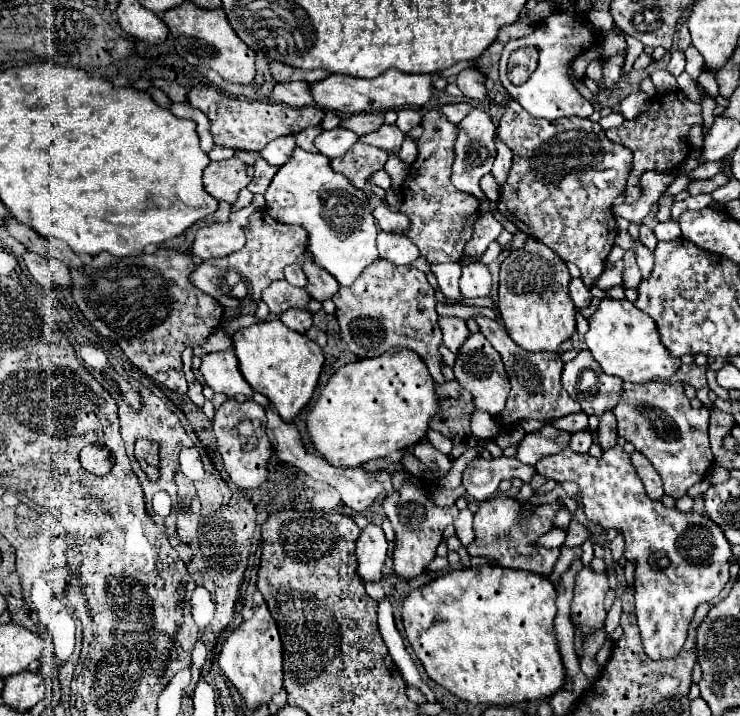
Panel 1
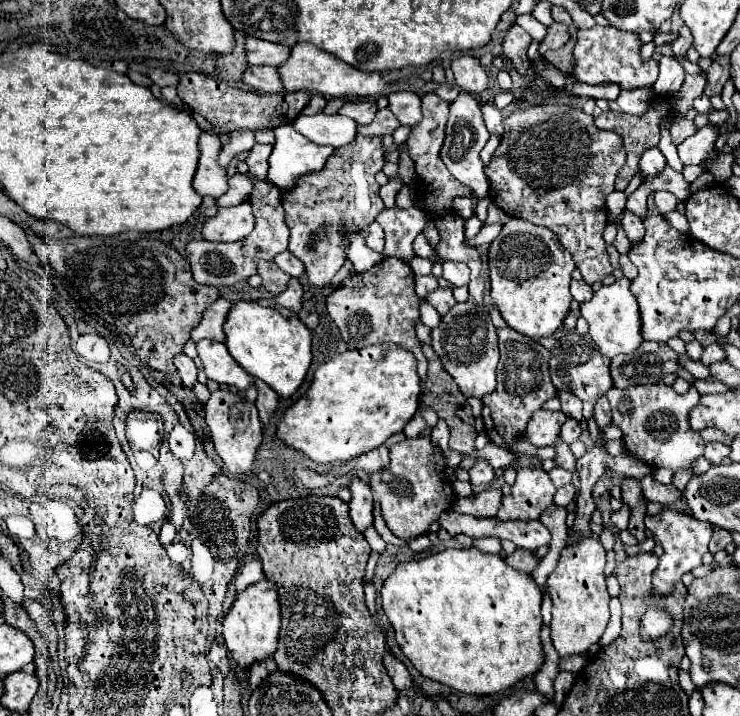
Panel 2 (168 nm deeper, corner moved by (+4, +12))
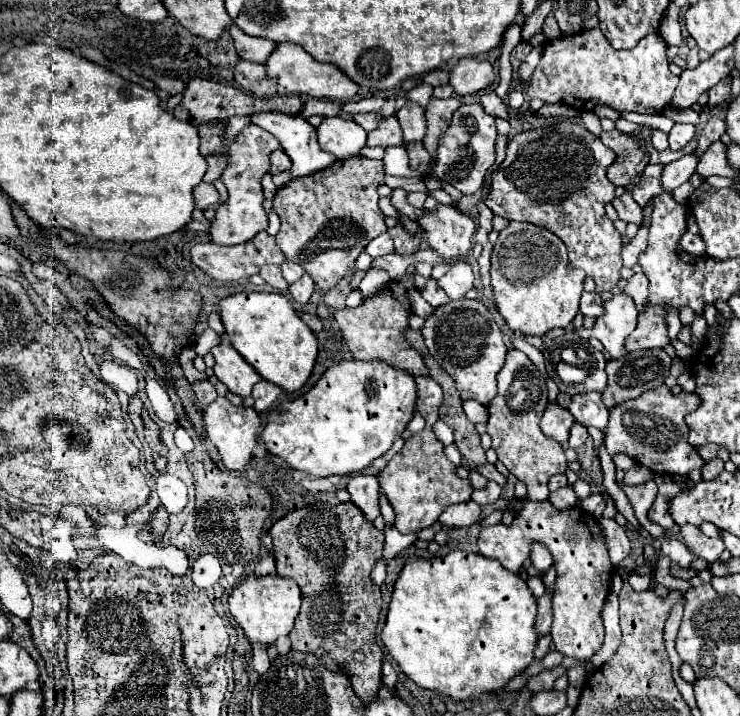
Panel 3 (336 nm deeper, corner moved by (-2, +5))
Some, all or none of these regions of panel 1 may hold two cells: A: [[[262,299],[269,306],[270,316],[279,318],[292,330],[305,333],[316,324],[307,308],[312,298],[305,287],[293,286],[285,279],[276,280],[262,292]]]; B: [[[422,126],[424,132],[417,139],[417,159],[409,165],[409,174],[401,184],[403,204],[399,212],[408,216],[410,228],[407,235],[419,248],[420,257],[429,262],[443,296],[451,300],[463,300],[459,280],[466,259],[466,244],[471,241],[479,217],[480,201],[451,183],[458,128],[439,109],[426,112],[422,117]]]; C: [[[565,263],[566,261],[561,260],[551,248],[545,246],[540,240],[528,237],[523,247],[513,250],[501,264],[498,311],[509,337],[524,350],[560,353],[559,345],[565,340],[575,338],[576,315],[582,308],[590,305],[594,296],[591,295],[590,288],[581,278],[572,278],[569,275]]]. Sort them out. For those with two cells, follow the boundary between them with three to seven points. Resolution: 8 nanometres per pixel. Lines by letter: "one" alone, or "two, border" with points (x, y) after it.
A: two, border (307, 310), (290, 307), (279, 317)
B: two, border (462, 263), (448, 261), (432, 263), (430, 265)
C: two, border (571, 277), (567, 284), (567, 293), (578, 310)

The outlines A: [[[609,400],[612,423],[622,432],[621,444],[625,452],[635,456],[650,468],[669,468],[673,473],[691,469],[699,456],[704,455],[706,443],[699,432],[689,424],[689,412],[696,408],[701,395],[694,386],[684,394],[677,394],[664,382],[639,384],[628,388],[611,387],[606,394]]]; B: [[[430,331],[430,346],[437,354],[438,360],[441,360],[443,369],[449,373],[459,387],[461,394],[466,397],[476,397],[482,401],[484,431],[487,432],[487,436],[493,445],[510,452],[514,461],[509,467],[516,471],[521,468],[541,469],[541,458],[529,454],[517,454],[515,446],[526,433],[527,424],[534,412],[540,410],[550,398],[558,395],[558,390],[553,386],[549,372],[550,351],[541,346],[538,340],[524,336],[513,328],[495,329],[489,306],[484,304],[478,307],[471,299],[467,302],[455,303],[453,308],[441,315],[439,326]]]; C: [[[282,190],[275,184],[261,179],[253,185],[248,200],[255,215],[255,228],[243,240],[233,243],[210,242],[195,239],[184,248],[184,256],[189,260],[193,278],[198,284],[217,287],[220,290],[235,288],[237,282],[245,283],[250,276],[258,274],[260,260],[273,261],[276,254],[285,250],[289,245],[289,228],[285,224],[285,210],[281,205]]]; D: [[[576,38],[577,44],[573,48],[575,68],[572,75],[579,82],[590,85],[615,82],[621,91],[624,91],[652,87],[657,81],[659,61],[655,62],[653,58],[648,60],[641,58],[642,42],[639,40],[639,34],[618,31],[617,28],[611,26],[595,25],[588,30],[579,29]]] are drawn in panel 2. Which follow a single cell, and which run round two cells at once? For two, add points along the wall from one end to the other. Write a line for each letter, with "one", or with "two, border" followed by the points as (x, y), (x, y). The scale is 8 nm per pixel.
A: one
B: two, border (498, 329), (497, 347), (499, 358), (496, 367), (496, 384), (488, 394), (479, 398)
C: one
D: one

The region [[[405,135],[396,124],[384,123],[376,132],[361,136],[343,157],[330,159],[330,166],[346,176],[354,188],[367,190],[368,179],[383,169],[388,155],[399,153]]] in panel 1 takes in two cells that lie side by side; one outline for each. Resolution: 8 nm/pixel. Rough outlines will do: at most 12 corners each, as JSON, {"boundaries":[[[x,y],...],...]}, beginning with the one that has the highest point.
{"boundaries":[[[384,123],[361,136],[365,145],[397,155],[405,135],[396,124]],[[357,141],[343,157],[330,159],[333,171],[354,188],[383,169],[385,151]]]}

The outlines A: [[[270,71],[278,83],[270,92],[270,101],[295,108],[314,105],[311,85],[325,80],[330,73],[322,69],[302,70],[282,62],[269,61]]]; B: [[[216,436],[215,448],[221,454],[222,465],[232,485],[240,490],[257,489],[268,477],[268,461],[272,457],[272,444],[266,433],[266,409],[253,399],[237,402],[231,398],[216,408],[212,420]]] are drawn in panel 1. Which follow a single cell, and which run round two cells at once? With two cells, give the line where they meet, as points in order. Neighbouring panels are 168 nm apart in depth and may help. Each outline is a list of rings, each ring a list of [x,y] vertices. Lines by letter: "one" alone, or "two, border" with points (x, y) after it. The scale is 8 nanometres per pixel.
A: two, border (278, 83), (303, 80), (311, 84)
B: one

